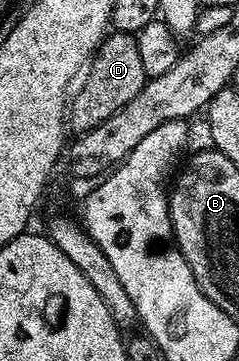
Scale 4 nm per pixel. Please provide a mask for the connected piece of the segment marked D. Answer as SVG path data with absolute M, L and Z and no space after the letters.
M113 31L101 40L100 47L93 53L89 76L80 80L81 88L77 96L72 96L67 107L67 127L70 132L80 133L95 129L107 117L119 113L127 101L139 97L143 85L147 81L143 60L139 57L139 45L132 34L123 31Z

